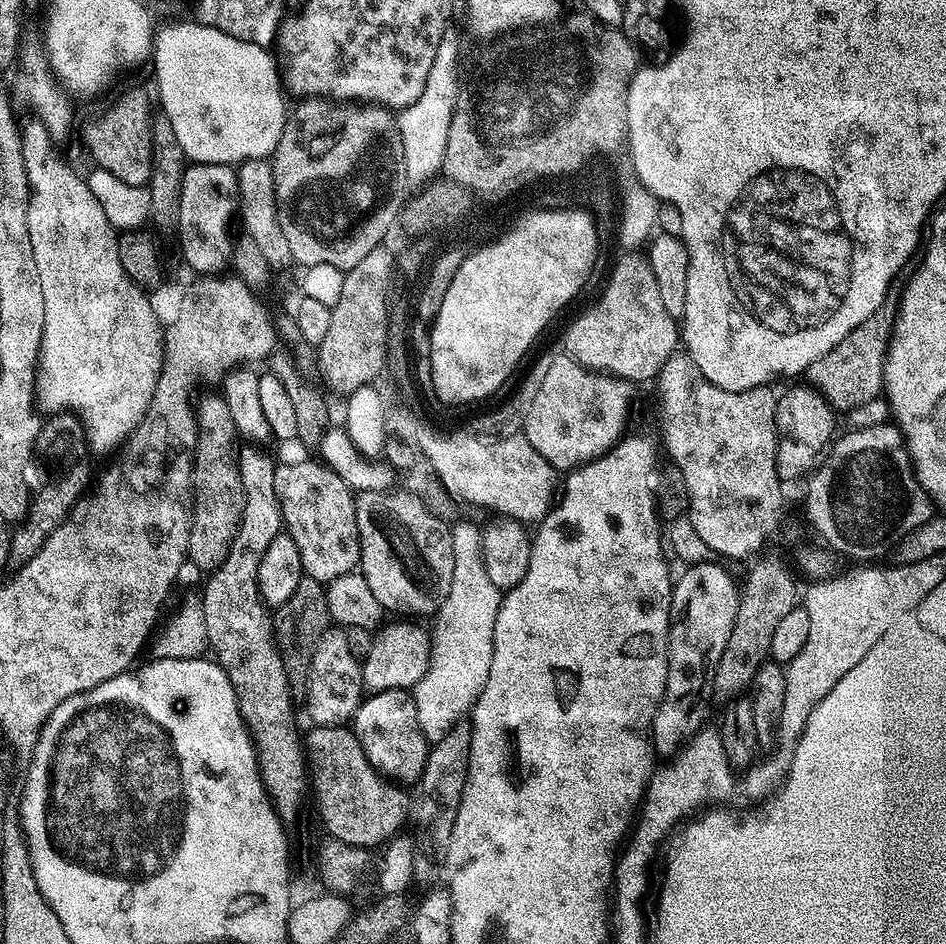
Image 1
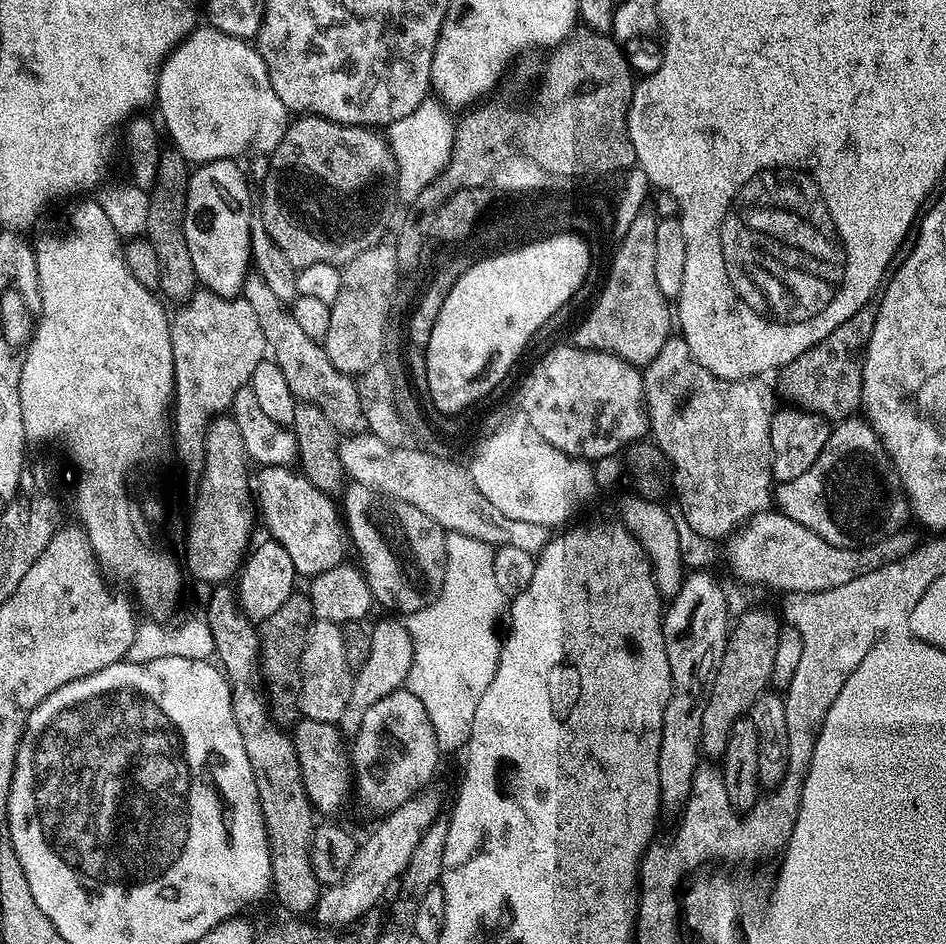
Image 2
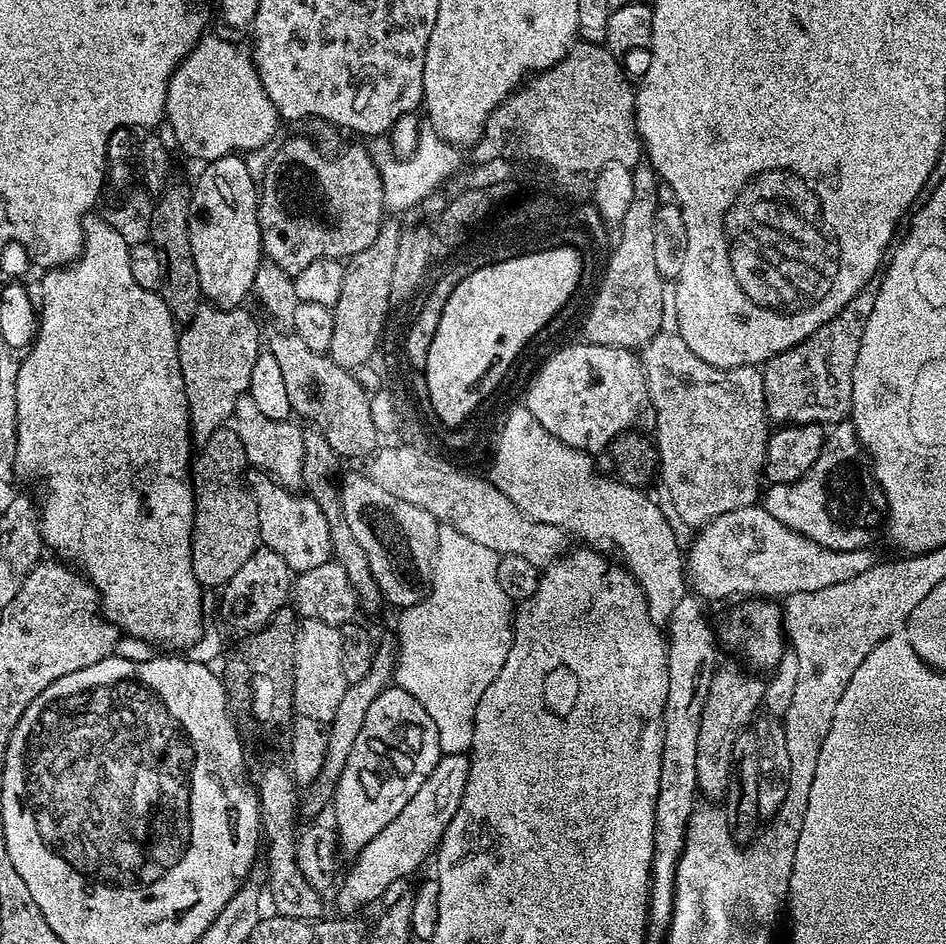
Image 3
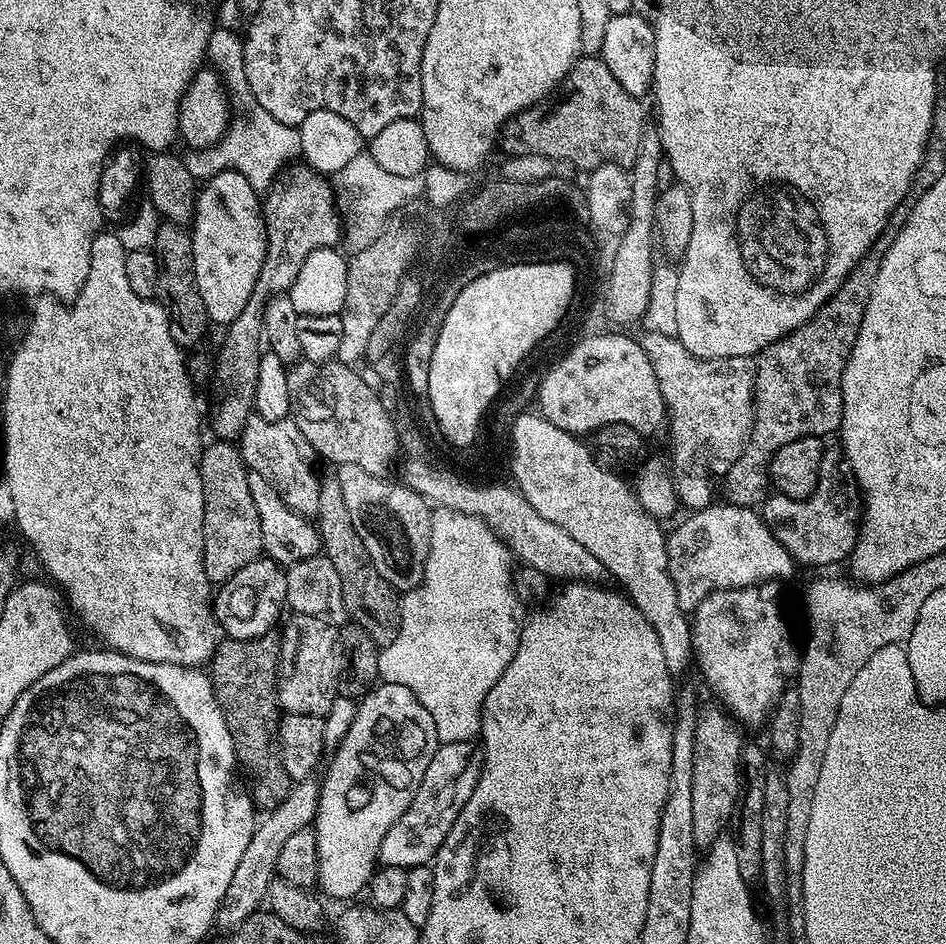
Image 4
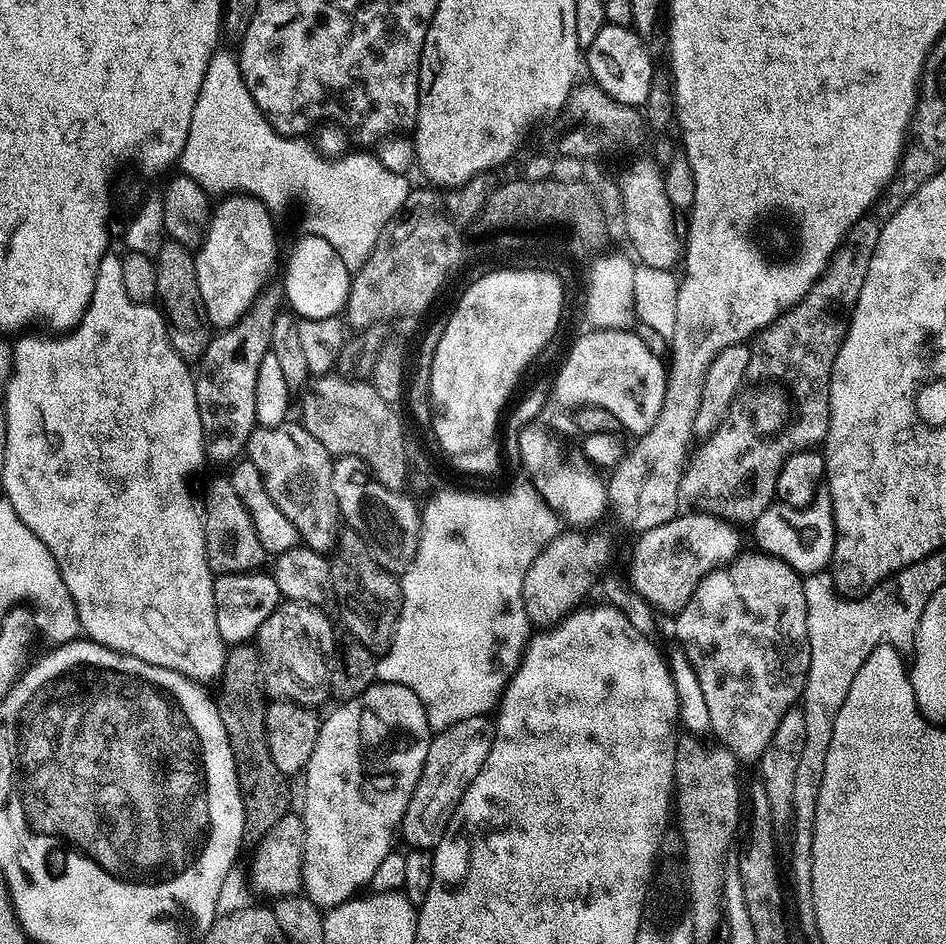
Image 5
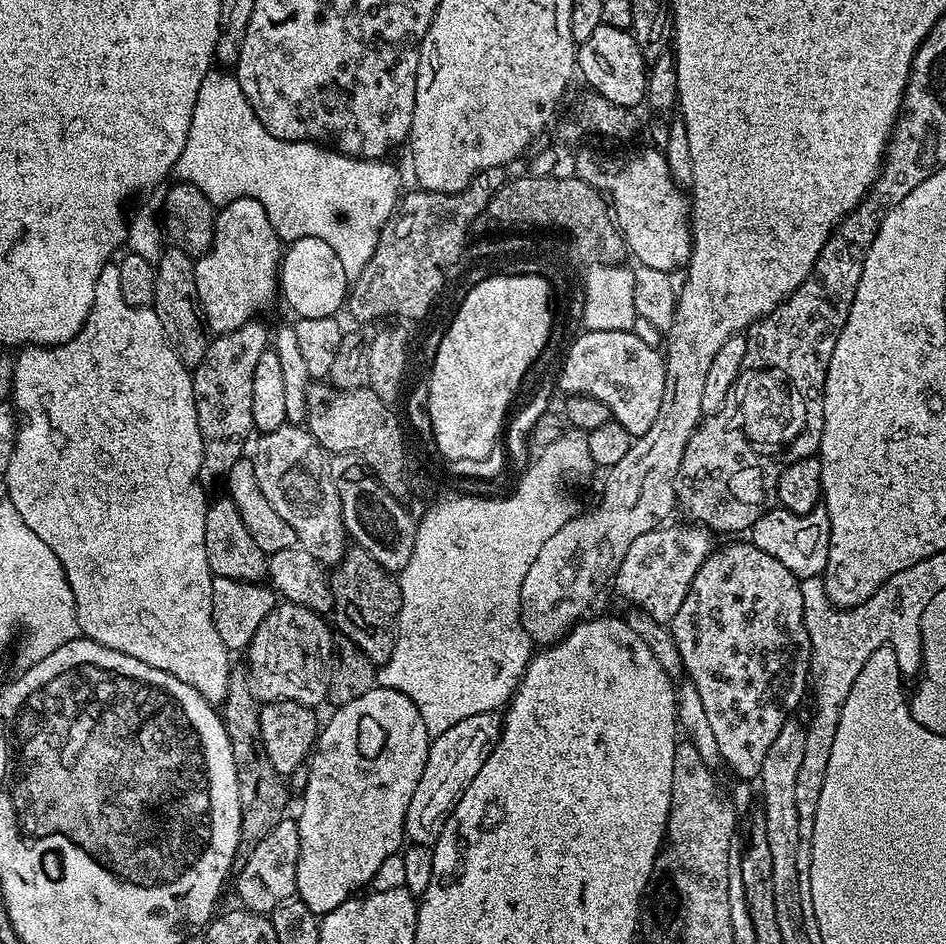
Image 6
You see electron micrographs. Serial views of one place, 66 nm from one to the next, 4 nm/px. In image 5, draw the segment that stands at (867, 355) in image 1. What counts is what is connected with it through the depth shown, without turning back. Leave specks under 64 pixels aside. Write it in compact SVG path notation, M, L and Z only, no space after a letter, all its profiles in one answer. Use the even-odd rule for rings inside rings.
M865 218L852 228L850 235L847 237L846 243L841 245L839 251L836 252L831 263L828 264L827 271L816 281L814 287L808 292L807 296L795 305L791 310L779 316L775 322L769 324L767 328L763 328L761 332L756 333L751 341L752 357L750 358L750 366L746 370L744 379L746 381L743 388L740 389L740 395L736 397L731 411L728 412L726 421L707 437L708 440L700 449L695 449L691 455L690 461L684 469L684 476L680 479L680 491L683 499L688 500L689 505L695 506L701 512L708 512L712 516L721 516L729 522L733 522L738 526L751 525L752 521L758 518L758 514L762 514L762 510L766 510L776 500L776 483L778 482L778 470L782 470L782 466L786 462L786 458L792 452L802 452L805 450L815 449L817 446L823 445L827 438L827 430L830 426L830 418L832 411L830 410L830 374L834 366L834 358L838 354L838 350L842 346L842 342L848 333L848 323L852 320L852 311L858 302L858 294L862 294L862 282L866 282L866 270L870 270L870 262L874 258L874 250L878 246L878 238L880 237L881 221L873 218Z

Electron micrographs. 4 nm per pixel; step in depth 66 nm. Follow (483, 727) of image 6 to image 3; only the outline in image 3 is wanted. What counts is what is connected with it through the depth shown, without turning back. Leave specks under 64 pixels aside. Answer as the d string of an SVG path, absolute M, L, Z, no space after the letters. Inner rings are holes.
M465 754L441 755L440 761L430 770L430 778L422 782L418 794L406 802L402 814L389 822L384 830L374 834L362 851L355 853L356 865L348 872L344 881L339 881L336 892L336 904L341 913L356 914L359 908L379 901L383 897L386 886L390 882L408 880L411 872L416 871L440 847L446 826L450 826L450 818L458 814L458 806L462 802L462 794L466 790L466 782L470 776L470 759Z

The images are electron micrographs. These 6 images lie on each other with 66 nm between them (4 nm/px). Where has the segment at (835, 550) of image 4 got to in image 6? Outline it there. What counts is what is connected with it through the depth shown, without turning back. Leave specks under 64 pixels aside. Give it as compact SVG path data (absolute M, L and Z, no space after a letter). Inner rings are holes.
M779 506L764 512L750 530L750 543L758 550L778 558L786 570L798 578L820 576L827 564L827 550L830 546L830 518L823 506L817 506L813 512L794 514Z

